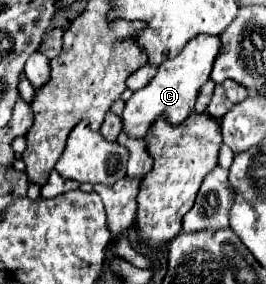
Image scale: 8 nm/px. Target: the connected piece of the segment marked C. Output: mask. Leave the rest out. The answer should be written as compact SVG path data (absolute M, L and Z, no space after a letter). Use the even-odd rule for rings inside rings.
M195 36L179 56L171 58L169 62L163 62L159 66L157 76L141 90L133 92L129 98L121 118L123 118L123 132L133 138L133 140L143 140L151 132L151 126L159 120L165 118L171 126L181 126L193 112L195 112L195 102L201 92L201 86L209 80L211 66L215 56L219 54L219 38L217 36Z

